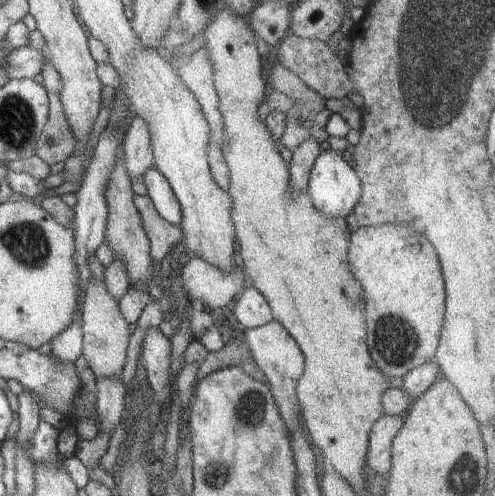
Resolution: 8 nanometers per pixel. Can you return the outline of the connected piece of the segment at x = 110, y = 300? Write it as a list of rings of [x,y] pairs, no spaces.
[[[93,275],[89,279],[85,289],[85,298],[81,310],[81,330],[83,333],[83,358],[86,360],[90,371],[95,375],[96,380],[100,377],[110,377],[111,379],[120,378],[123,372],[127,350],[129,346],[130,326],[124,319],[120,311],[119,302],[116,301],[106,289],[104,279],[96,279]]]

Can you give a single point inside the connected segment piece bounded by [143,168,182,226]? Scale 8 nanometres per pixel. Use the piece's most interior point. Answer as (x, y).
(160, 193)

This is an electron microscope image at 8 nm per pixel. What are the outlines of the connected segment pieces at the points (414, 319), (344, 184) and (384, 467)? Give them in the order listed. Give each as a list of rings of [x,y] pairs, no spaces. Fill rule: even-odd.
[[[370,226],[352,234],[350,266],[353,276],[360,282],[366,296],[366,320],[368,320],[368,350],[381,372],[389,378],[403,378],[412,370],[433,362],[446,310],[446,290],[442,278],[442,266],[438,254],[426,236],[412,232],[406,226]]]
[[[331,148],[318,156],[313,171],[310,172],[307,188],[315,208],[327,218],[347,217],[354,211],[362,195],[358,174],[344,160],[343,154],[335,152]]]
[[[383,415],[373,427],[369,439],[367,470],[371,474],[388,477],[391,468],[391,447],[394,438],[401,432],[403,419]]]

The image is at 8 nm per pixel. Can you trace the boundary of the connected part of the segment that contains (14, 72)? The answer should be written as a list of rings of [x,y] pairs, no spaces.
[[[30,46],[10,49],[4,58],[6,77],[12,79],[34,79],[41,74],[46,52],[40,52]]]

